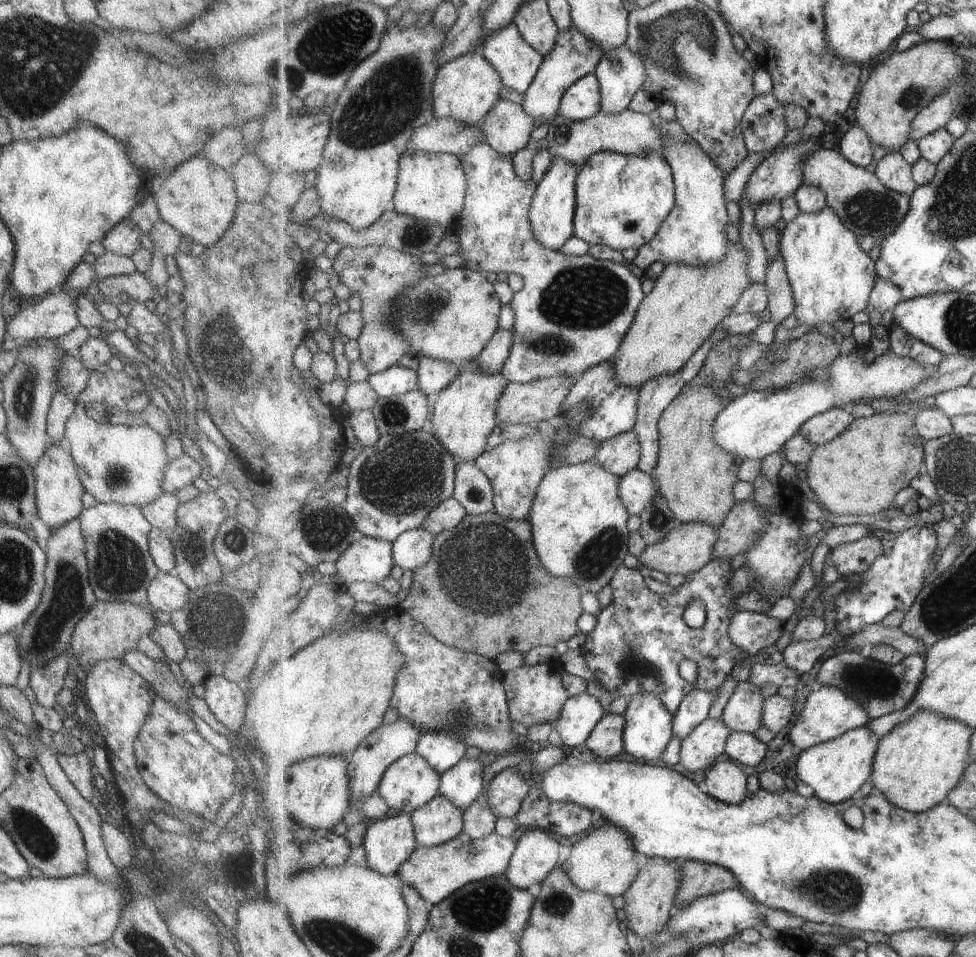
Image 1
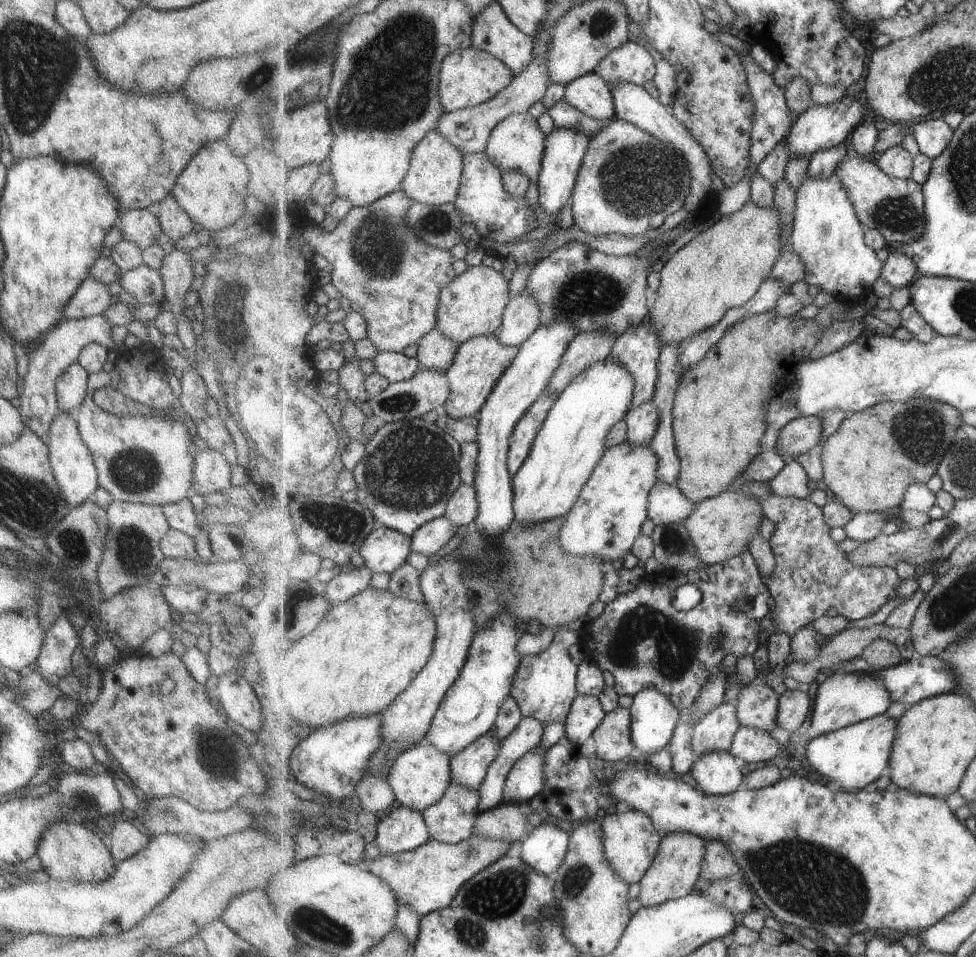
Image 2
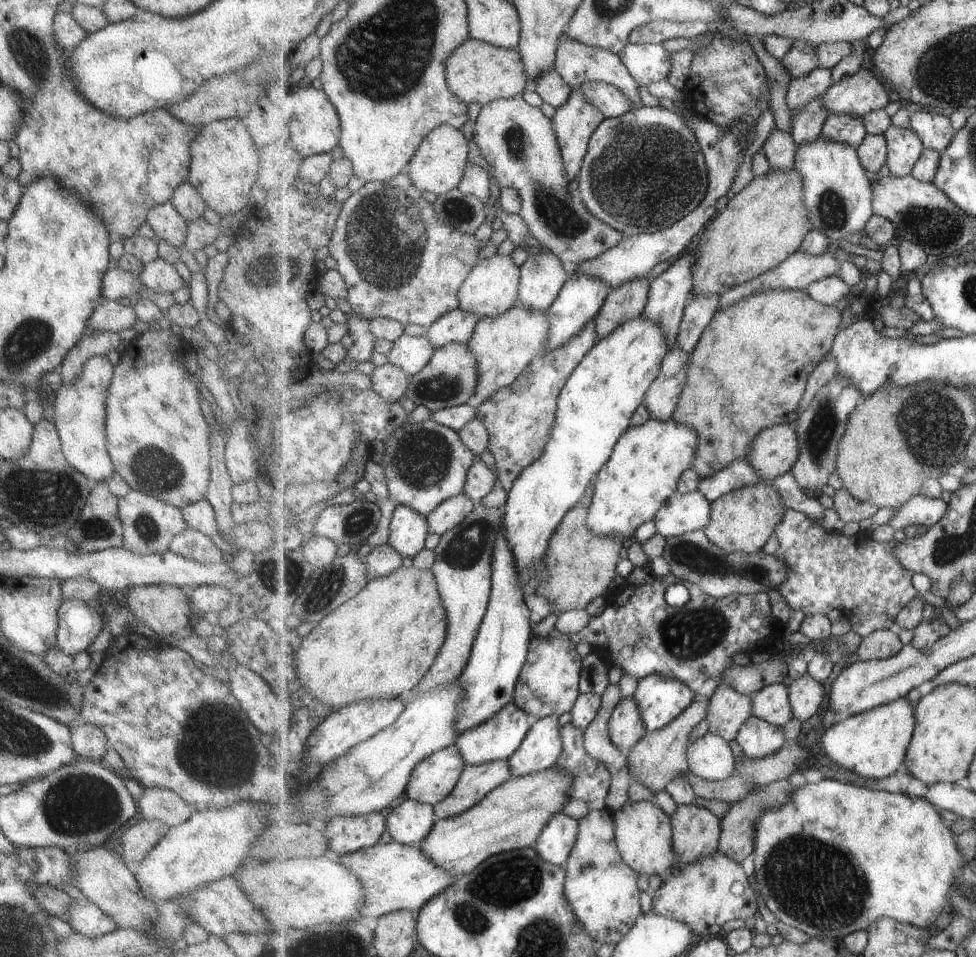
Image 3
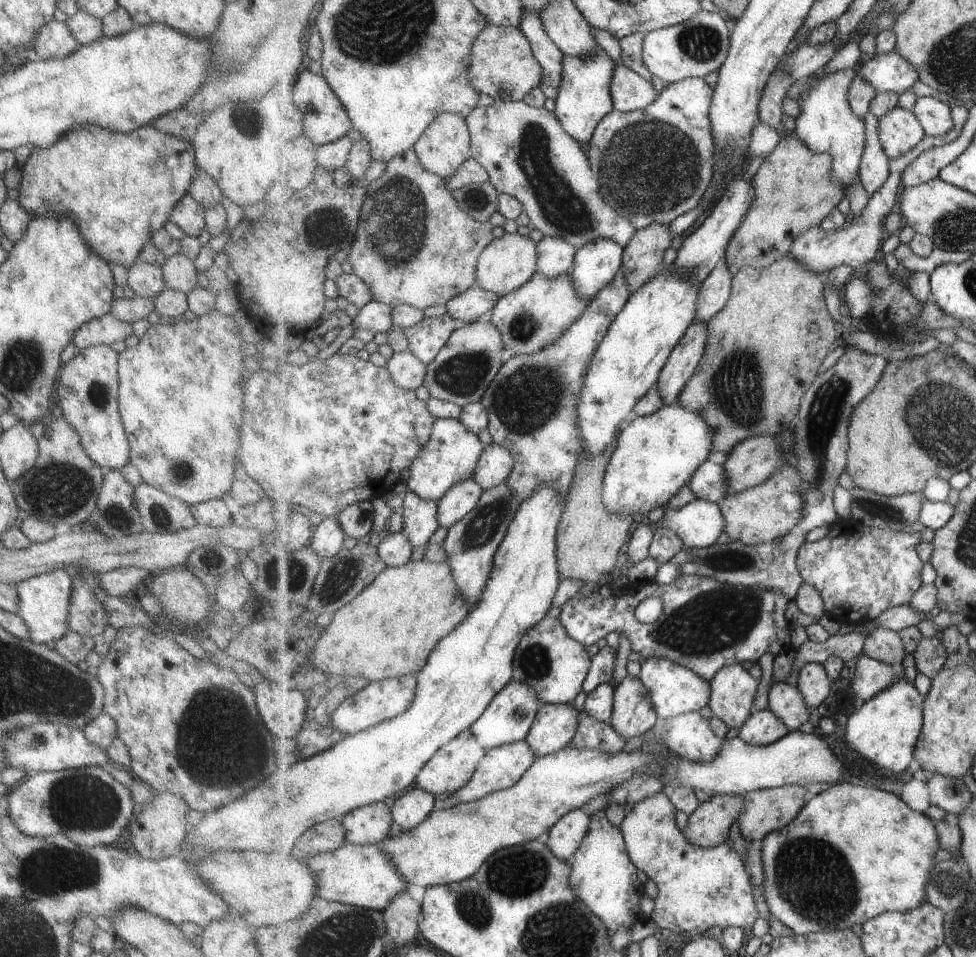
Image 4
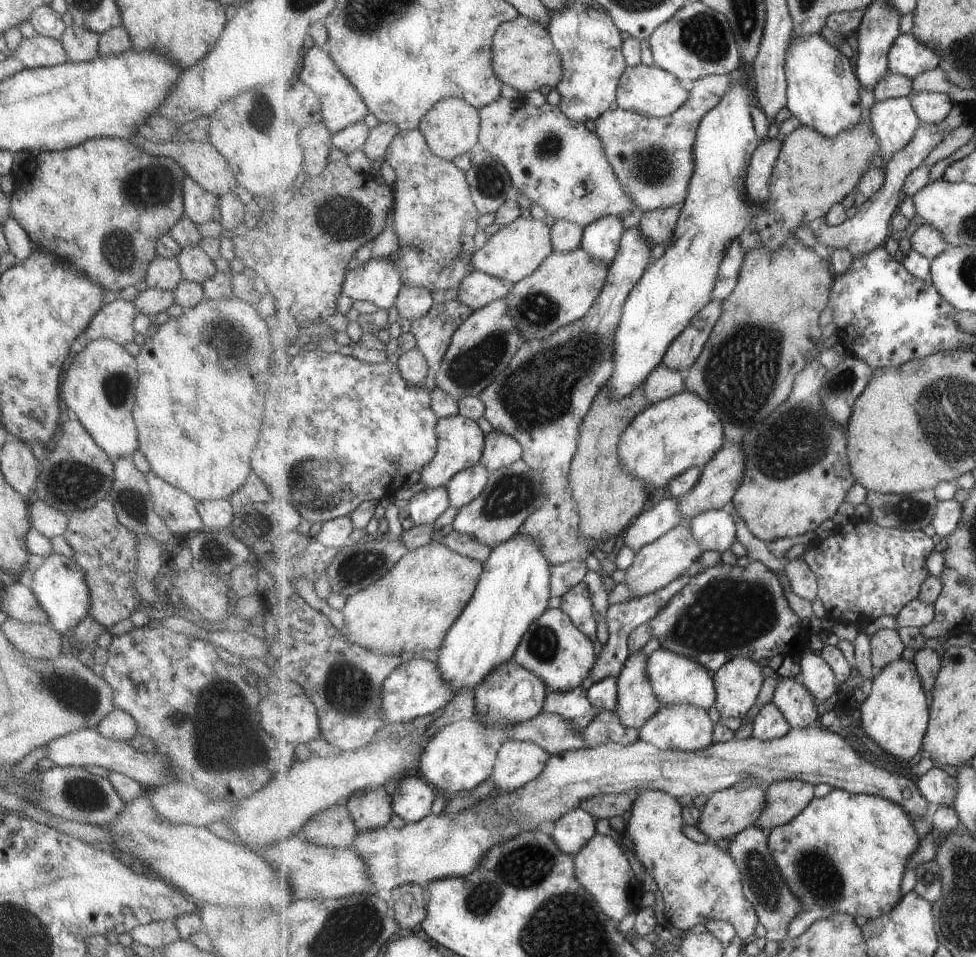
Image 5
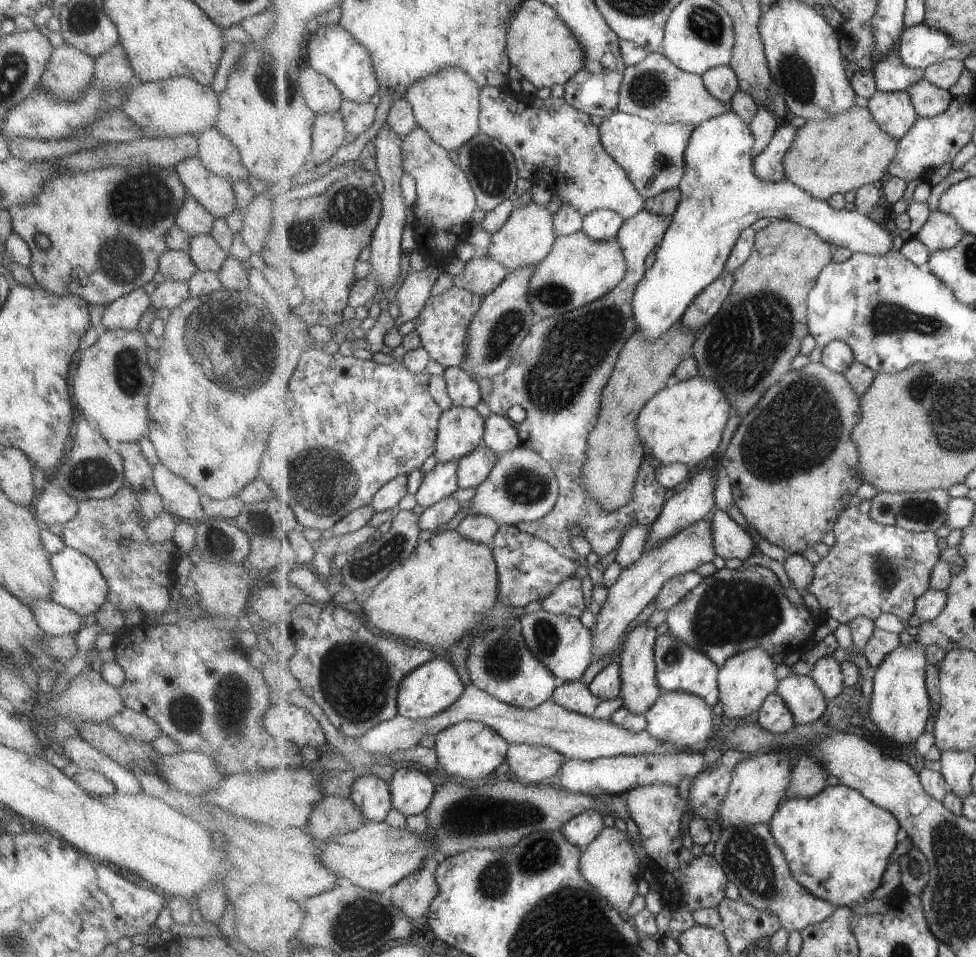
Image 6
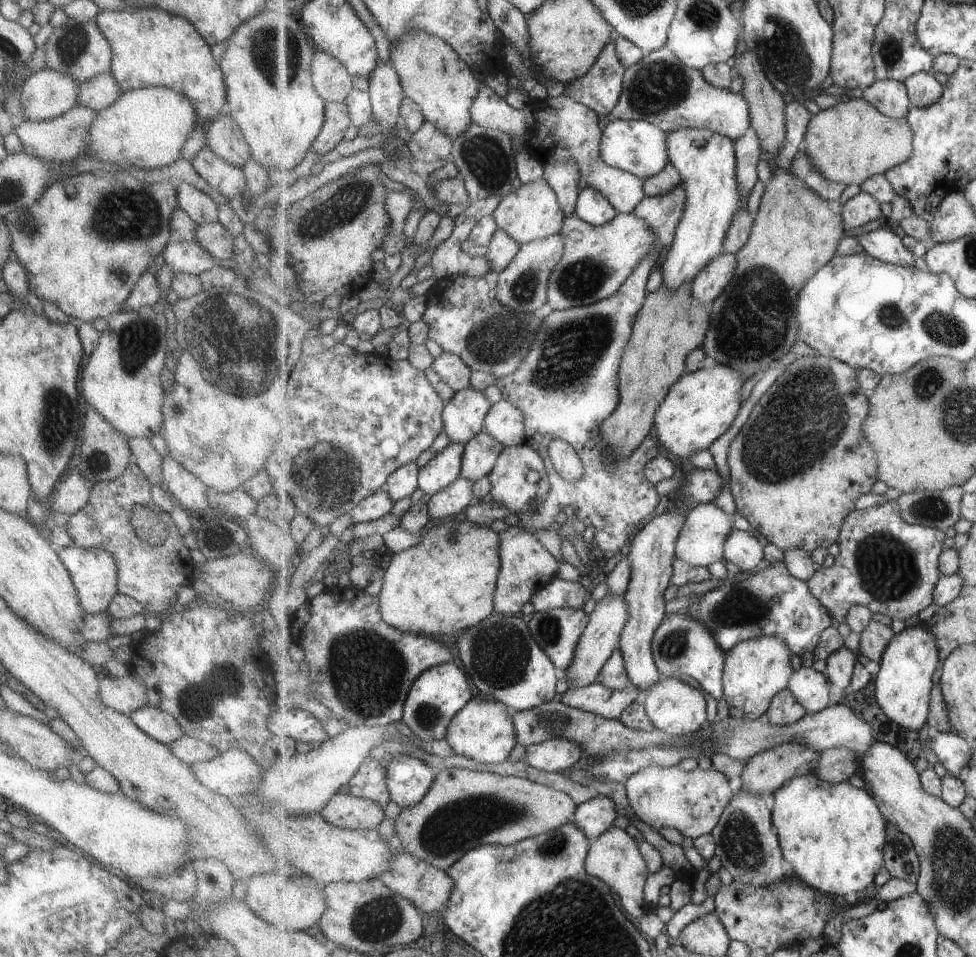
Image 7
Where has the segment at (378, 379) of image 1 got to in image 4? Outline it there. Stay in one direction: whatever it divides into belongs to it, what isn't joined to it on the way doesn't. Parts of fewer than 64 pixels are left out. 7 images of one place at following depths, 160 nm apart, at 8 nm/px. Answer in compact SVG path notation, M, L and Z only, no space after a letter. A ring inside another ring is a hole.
M445 313L440 317L425 317L413 328L403 330L410 340L409 351L417 355L417 358L429 365L438 357L441 349L450 340L451 335L464 325L461 319L455 318L451 313Z

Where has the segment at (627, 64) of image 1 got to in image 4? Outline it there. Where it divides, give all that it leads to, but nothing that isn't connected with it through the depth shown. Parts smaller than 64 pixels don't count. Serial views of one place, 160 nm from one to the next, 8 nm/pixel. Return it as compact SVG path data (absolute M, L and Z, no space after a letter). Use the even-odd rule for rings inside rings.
M706 7L689 21L645 34L644 61L651 75L674 83L719 72L730 53L732 24L719 10Z

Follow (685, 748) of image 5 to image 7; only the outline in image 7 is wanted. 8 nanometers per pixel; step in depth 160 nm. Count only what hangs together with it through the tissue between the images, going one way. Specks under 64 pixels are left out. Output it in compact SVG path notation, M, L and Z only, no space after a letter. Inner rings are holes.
M661 678L642 697L643 706L657 729L671 737L693 735L707 724L706 692L677 678Z

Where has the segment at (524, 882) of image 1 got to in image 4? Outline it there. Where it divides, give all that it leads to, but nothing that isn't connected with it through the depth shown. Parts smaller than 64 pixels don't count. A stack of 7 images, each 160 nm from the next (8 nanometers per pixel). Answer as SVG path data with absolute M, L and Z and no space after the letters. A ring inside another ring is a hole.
M585 809L571 811L548 832L546 845L555 856L571 863L589 832L591 821Z

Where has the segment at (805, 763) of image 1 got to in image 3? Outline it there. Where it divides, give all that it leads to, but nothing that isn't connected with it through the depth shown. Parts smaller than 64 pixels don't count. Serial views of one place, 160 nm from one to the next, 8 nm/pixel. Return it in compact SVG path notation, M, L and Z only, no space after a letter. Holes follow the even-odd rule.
M909 697L878 706L833 724L823 736L823 754L835 767L849 769L870 780L895 774L906 762L907 751L916 729L916 705Z

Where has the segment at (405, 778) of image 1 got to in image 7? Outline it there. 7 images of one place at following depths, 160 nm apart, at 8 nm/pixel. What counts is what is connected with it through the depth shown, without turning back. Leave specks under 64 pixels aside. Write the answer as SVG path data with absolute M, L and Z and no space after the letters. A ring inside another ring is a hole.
M496 698L495 701L471 699L451 721L446 739L454 746L456 754L483 764L504 763L518 743L516 722L511 709Z

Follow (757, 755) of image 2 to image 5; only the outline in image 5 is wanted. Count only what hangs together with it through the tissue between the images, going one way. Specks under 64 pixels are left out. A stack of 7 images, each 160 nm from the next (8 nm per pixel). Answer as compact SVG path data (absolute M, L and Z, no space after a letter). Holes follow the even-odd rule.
M773 701L767 703L752 721L751 736L763 741L771 741L786 736L792 727L786 716Z

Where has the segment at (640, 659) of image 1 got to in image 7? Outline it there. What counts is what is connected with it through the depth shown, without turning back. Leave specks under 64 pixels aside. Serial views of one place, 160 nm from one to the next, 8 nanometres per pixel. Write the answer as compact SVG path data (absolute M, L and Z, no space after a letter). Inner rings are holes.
M784 560L754 573L745 581L732 582L731 579L729 574L721 587L707 591L698 604L683 610L707 624L726 654L740 642L761 637L780 638L797 655L813 654L823 632L833 624L828 608L815 598L807 581L790 573ZM553 579L547 586L537 590L531 604L535 612L545 612L556 608L583 608L587 602L585 587L577 581Z

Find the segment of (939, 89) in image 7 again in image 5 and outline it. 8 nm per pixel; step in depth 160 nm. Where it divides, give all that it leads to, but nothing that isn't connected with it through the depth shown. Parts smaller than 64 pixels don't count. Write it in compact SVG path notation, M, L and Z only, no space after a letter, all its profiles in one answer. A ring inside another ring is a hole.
M915 92L910 97L915 113L925 124L941 124L953 111L953 102L947 94Z

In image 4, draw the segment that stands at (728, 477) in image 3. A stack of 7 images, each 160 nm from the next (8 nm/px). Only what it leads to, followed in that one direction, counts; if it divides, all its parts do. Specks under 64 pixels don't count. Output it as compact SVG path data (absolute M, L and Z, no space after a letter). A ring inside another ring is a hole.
M706 460L687 486L691 487L697 499L720 502L726 496L727 483L724 466Z

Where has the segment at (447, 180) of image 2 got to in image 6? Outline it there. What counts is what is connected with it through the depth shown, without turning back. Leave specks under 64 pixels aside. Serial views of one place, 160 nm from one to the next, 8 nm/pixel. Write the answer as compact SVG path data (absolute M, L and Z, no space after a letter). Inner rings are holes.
M445 67L438 73L423 77L411 85L406 92L406 99L414 108L418 126L426 128L429 134L448 151L459 150L476 134L482 132L480 113L482 112L480 84L471 75L457 67Z

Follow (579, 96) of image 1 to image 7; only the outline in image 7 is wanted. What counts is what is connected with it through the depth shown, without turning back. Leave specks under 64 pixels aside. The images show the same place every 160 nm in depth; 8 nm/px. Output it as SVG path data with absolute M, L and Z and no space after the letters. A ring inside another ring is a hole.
M666 45L652 50L637 64L626 69L621 104L616 106L609 116L609 120L615 119L647 121L667 133L686 128L709 129L735 140L735 142L746 135L752 123L750 102L742 95L742 92L736 93L733 90L715 86L705 78L702 70L686 67Z

